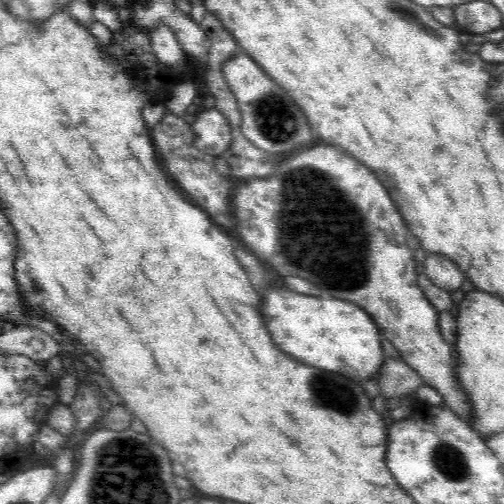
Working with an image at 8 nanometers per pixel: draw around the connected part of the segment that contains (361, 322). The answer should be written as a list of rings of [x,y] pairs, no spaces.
[[[268,288],[262,300],[262,318],[274,344],[304,364],[334,370],[357,383],[378,378],[386,355],[380,346],[383,333],[373,318],[352,302],[316,298],[280,288]]]

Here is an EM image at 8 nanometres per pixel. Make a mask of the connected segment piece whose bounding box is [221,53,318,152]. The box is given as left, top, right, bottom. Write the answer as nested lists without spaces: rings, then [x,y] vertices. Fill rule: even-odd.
[[[250,55],[232,56],[222,64],[221,71],[237,100],[242,115],[241,131],[258,148],[268,152],[286,152],[308,146],[314,138],[318,138],[318,133],[306,122],[302,110]]]

